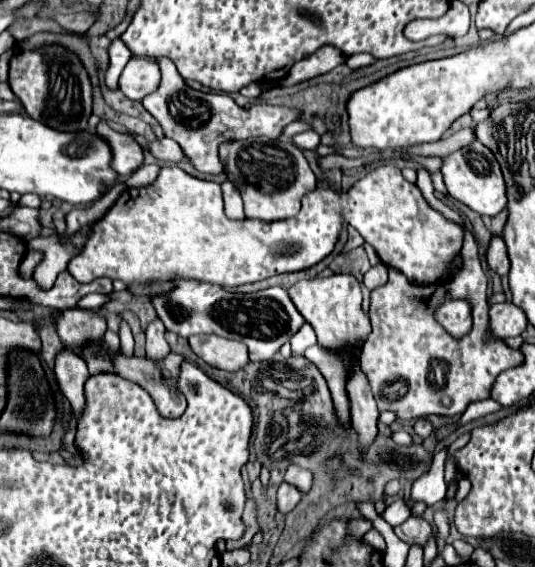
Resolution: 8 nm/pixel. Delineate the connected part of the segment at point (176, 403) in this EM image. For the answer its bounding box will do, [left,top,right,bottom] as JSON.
[113,349,187,417]

